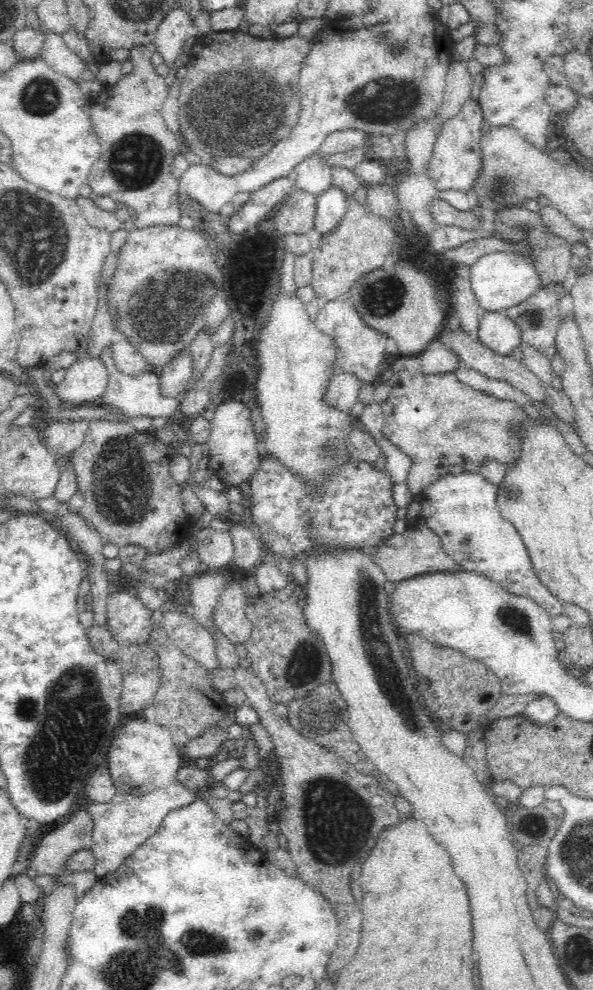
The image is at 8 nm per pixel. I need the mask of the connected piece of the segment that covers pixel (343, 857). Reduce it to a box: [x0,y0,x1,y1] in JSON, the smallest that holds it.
[208,665,402,972]

